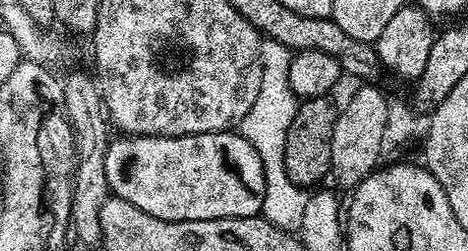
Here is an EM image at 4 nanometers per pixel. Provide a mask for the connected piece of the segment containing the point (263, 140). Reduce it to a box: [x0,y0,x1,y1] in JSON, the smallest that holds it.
[239,37,308,233]

